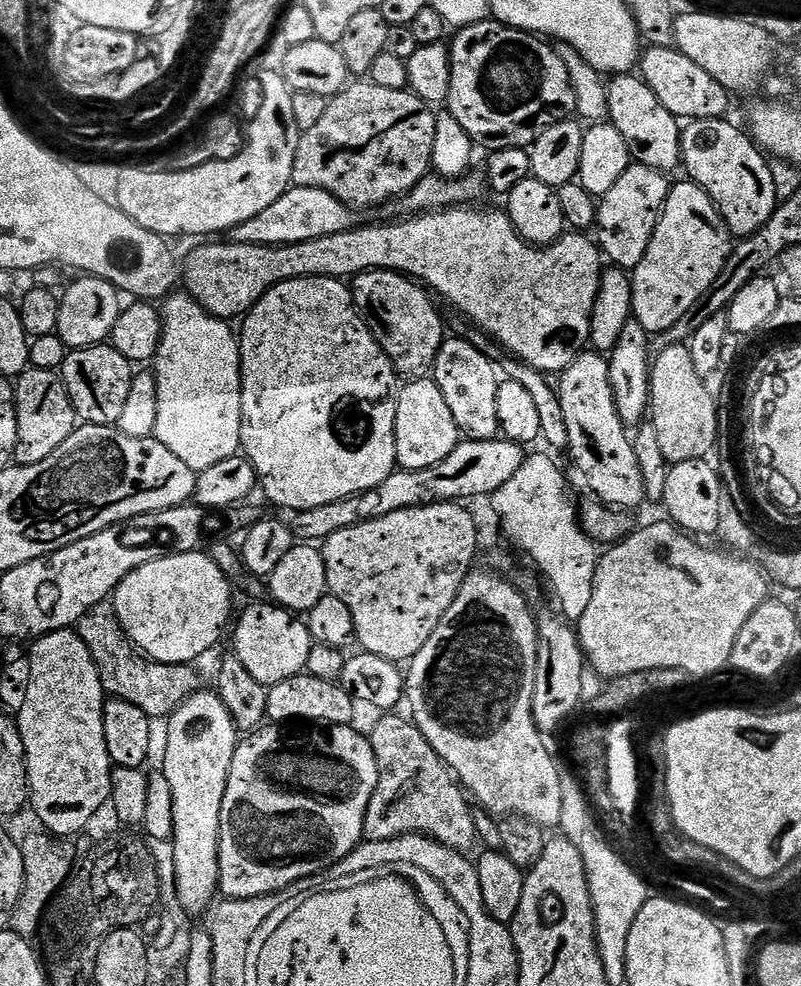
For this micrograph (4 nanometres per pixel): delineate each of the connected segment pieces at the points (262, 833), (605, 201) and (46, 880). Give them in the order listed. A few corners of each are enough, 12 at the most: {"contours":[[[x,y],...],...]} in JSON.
{"contours":[[[264,726],[230,766],[219,891],[272,896],[345,860],[371,739]],[[634,162],[599,197],[594,236],[609,265],[646,258],[665,173]],[[45,834],[20,844],[24,889],[11,931],[31,941],[78,852]]]}

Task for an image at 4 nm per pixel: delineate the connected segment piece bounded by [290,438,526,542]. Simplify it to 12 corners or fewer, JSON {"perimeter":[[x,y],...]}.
{"perimeter":[[464,438],[435,466],[295,513],[297,541],[323,542],[394,510],[490,498],[525,445]]}

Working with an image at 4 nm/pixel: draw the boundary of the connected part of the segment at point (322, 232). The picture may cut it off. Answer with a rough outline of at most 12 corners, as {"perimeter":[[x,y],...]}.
{"perimeter":[[292,186],[233,228],[233,244],[267,248],[357,227],[326,190]]}

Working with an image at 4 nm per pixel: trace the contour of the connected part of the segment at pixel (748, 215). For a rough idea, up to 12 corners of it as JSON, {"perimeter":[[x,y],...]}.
{"perimeter":[[731,119],[680,134],[683,171],[733,237],[776,212],[769,157]]}

